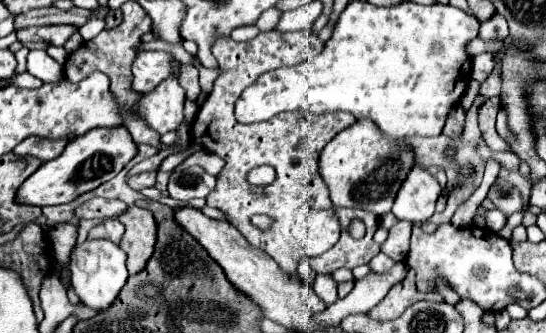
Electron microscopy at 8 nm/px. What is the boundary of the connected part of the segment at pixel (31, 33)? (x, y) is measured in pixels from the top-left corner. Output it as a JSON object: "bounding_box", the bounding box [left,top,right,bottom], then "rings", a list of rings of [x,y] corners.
{"bounding_box":[18,25,78,45],"rings":[[[70,25],[26,27],[26,29],[18,29],[18,41],[20,41],[20,43],[28,43],[26,39],[40,39],[40,41],[44,41],[44,43],[64,45],[74,31],[78,31],[78,29],[76,29],[76,27],[70,27]]]}

